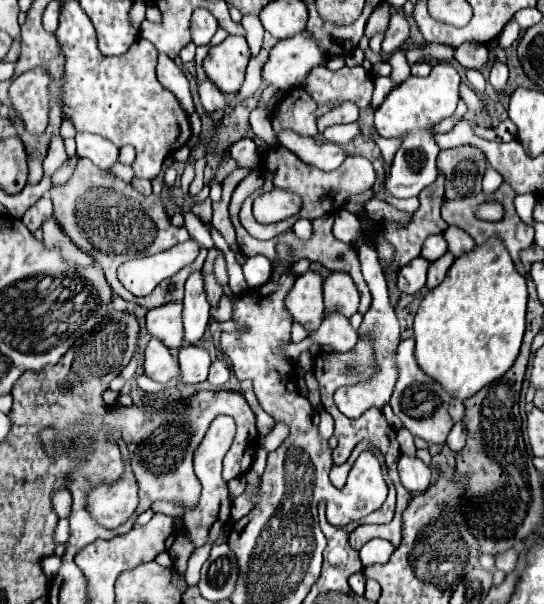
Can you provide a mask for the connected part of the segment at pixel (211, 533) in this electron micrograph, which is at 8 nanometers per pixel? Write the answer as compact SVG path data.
M217 416L211 424L211 428L207 430L201 446L195 452L195 464L197 464L197 478L203 484L203 494L201 500L195 508L183 508L178 504L171 504L171 502L155 502L151 506L153 512L163 512L167 516L177 516L181 514L183 522L185 522L185 530L189 540L197 546L205 546L205 544L213 544L219 538L221 528L225 526L225 522L229 520L229 512L231 512L231 500L229 500L229 492L227 492L227 482L221 478L221 462L225 452L231 448L235 436L235 422L229 416Z

